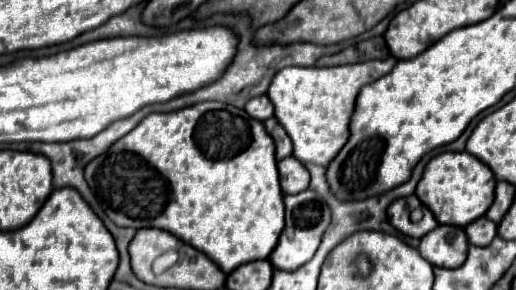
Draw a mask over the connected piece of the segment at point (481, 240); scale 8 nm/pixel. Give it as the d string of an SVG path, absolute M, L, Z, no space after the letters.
M482 216L466 226L466 236L468 236L468 242L474 246L488 246L496 238L496 230L498 226L486 216Z

